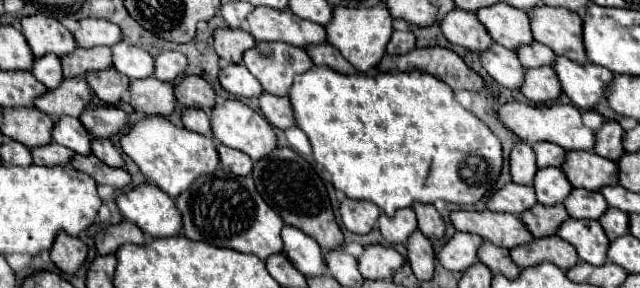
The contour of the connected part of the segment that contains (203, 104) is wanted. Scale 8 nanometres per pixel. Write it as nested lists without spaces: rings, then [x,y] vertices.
[[[185,76],[177,84],[175,98],[177,98],[177,104],[181,104],[181,106],[203,108],[205,112],[209,112],[217,102],[217,96],[215,96],[211,84],[205,82],[201,76]]]

